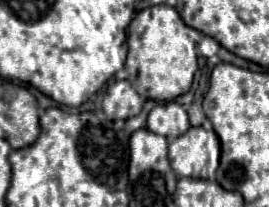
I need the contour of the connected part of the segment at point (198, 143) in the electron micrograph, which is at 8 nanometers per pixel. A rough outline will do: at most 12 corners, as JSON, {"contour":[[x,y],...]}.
{"contour":[[190,127],[170,141],[178,177],[214,181],[220,142]]}

